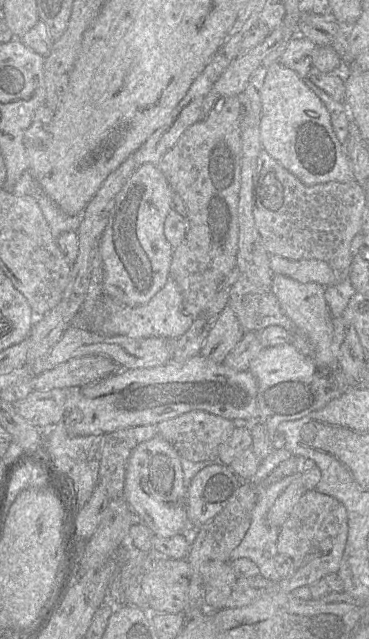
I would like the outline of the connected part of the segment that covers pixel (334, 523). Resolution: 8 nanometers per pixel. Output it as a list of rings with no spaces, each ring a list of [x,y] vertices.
[[[318,490],[306,491],[281,526],[277,540],[278,553],[287,555],[293,560],[295,573],[291,577],[277,581],[264,578],[261,574],[239,577],[225,608],[249,605],[267,593],[292,592],[298,587],[311,586],[327,575],[338,572],[347,537],[348,515],[345,506],[336,498]]]

